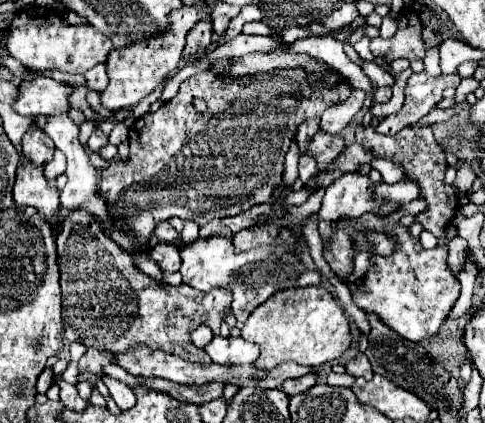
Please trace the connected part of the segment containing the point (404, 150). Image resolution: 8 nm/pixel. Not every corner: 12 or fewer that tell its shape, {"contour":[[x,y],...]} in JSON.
{"contour":[[431,126],[407,136],[357,128],[357,142],[405,170],[427,210],[415,220],[445,238],[459,208]]}

